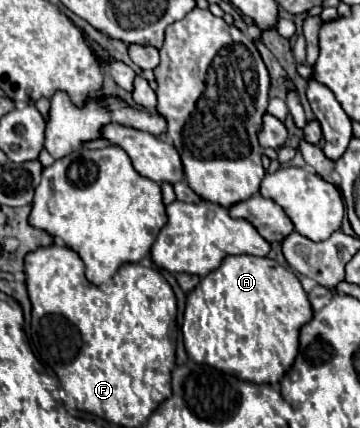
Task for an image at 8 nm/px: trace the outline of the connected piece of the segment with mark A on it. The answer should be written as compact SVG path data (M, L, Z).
M227 256L221 266L209 272L193 292L187 296L183 342L191 360L197 364L209 364L225 374L231 374L245 382L277 384L283 374L293 366L299 354L299 328L313 318L313 308L307 294L295 276L295 272L277 264L271 258L259 256Z

